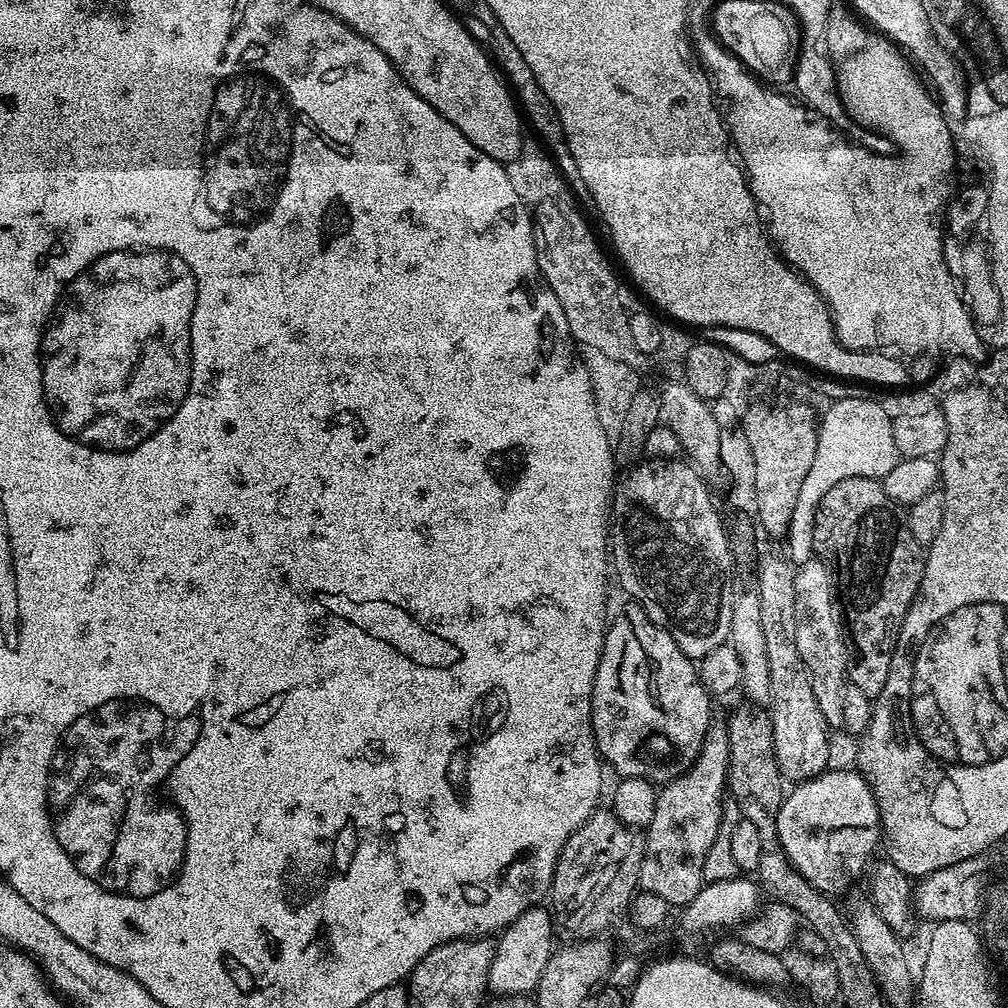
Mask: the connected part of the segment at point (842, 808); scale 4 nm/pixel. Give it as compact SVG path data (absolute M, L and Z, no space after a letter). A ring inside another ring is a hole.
M834 768L827 769L820 773L819 776L814 776L809 780L797 783L791 790L784 796L781 808L777 816L777 832L779 836L780 846L783 849L787 859L793 865L794 869L805 878L815 889L825 892L832 896L834 892L842 891L857 875L860 876L865 871L865 866L869 860L875 855L877 844L881 843L882 833L880 830L880 811L877 808L876 800L872 796L872 791L869 784L864 780L859 771L850 770L834 770Z

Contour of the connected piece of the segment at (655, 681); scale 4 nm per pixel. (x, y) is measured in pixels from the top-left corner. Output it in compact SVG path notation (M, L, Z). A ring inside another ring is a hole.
M628 602L614 616L604 634L604 648L600 652L600 664L592 683L592 734L596 737L596 747L607 767L609 764L614 771L620 772L621 777L637 776L653 782L672 781L688 771L703 746L708 729L714 723L713 697L700 680L691 659L672 657L668 652L652 656L652 648L672 650L676 648L676 643L671 634L653 622L639 604Z

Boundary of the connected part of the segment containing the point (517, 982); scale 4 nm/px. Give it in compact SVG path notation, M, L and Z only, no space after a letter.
M544 906L527 908L514 923L499 933L495 941L496 953L488 975L489 989L500 998L531 993L553 954L552 936L554 937L554 917L551 911Z

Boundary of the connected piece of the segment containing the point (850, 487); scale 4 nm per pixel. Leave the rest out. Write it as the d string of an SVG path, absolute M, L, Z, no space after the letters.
M859 476L838 482L818 502L814 548L817 553L825 552L820 553L825 557L836 556L834 579L850 637L847 683L869 698L880 696L904 619L922 582L922 545L911 536L905 513L888 497L883 483L871 476Z

